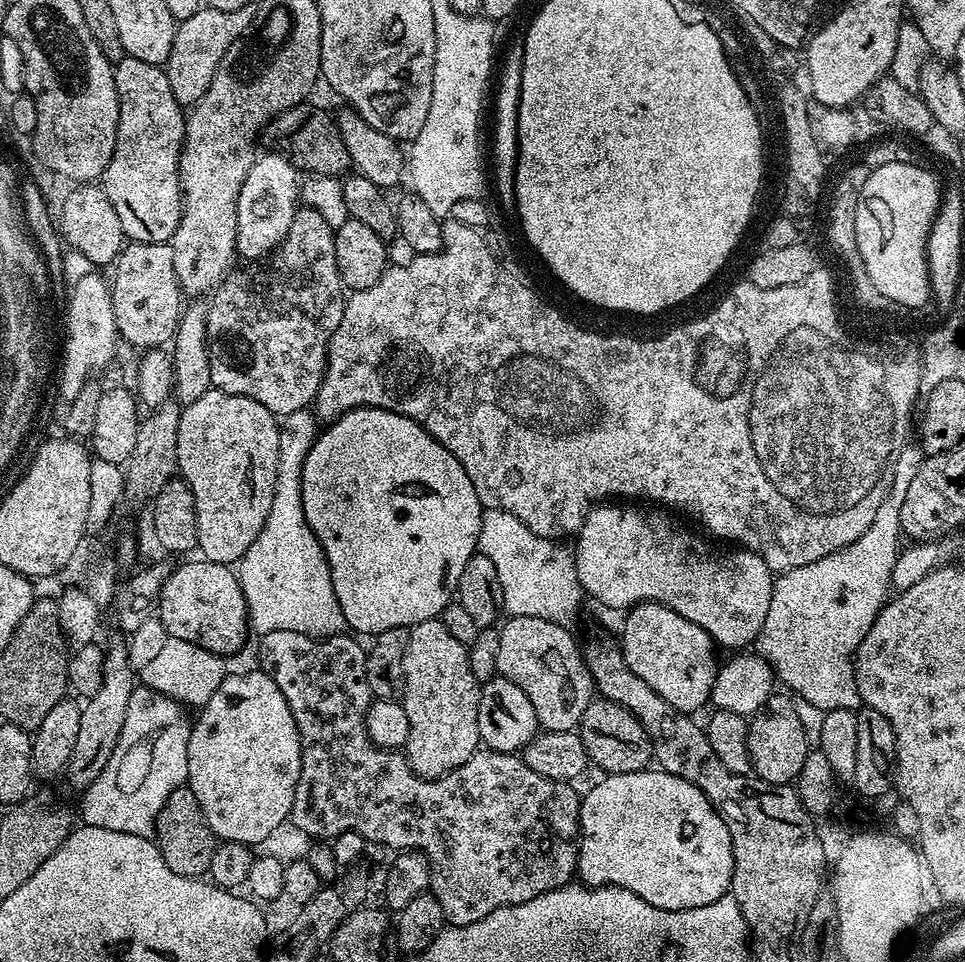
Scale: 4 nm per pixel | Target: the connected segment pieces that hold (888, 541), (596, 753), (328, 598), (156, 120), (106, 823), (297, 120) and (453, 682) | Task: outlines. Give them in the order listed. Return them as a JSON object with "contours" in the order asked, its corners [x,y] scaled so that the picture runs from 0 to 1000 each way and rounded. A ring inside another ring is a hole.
{"contours":[[[[923,496],[922,506],[917,514],[914,526],[910,526],[910,534],[906,534],[906,543],[893,559],[889,559],[879,570],[860,576],[856,580],[848,580],[848,584],[839,584],[839,588],[827,588],[818,595],[809,595],[803,600],[798,622],[798,634],[794,634],[794,647],[781,669],[787,681],[800,692],[801,700],[817,715],[829,719],[829,723],[837,732],[849,738],[863,736],[892,735],[891,719],[887,715],[887,696],[885,683],[896,659],[902,655],[908,639],[918,627],[924,605],[923,593],[927,588],[931,577],[928,564],[935,561],[933,552],[933,535],[935,522],[939,522],[939,509],[942,496]]],[[[615,726],[603,742],[599,758],[609,781],[609,789],[623,798],[623,804],[639,807],[650,802],[666,802],[677,793],[676,768],[661,746],[644,732]]],[[[319,426],[293,433],[288,455],[288,489],[286,490],[286,508],[282,529],[276,538],[274,550],[267,555],[267,559],[259,568],[259,572],[255,572],[255,576],[247,584],[247,598],[249,607],[253,610],[257,639],[261,642],[269,640],[268,656],[270,658],[284,655],[305,655],[306,657],[317,657],[328,663],[339,663],[345,659],[355,658],[359,653],[356,639],[346,617],[340,581],[336,578],[336,570],[332,565],[332,560],[323,554],[323,548],[315,537],[315,527],[313,527],[311,494],[315,488],[317,472],[323,467],[323,462],[330,452],[330,447],[325,443],[327,443],[326,433]]],[[[130,57],[118,68],[118,78],[124,122],[120,132],[120,151],[108,178],[106,194],[134,251],[142,254],[173,254],[187,230],[187,155],[191,152],[193,116],[180,102],[173,74],[169,70]]],[[[142,713],[137,718],[126,763],[99,806],[99,812],[86,824],[86,856],[90,860],[150,871],[159,868],[162,850],[174,827],[195,810],[197,748],[191,745],[190,739],[177,725],[158,715]]],[[[308,110],[291,116],[276,134],[276,146],[283,159],[297,164],[303,174],[312,180],[320,179],[320,184],[343,183],[356,185],[366,174],[363,160],[359,156],[359,148],[354,143],[351,132],[340,126],[340,121],[332,112]]],[[[459,643],[437,644],[423,653],[421,667],[421,713],[417,731],[421,738],[421,746],[425,751],[423,766],[417,779],[423,788],[423,795],[435,809],[463,807],[479,792],[483,792],[498,777],[495,763],[495,709],[487,696],[485,674],[475,663],[462,655]]]]}

